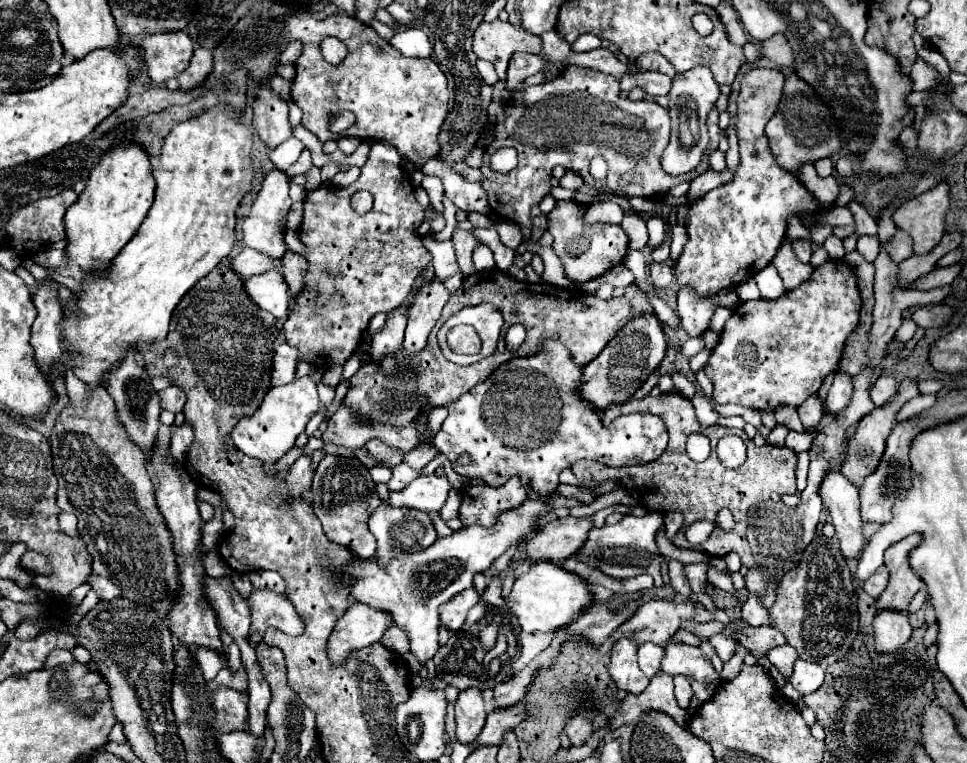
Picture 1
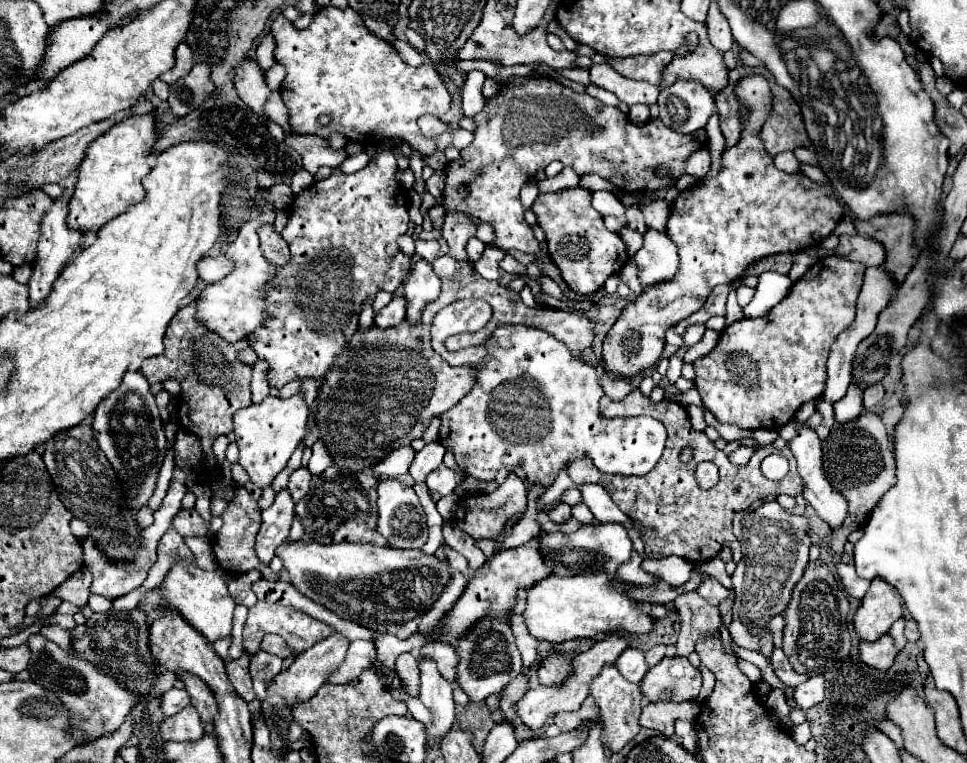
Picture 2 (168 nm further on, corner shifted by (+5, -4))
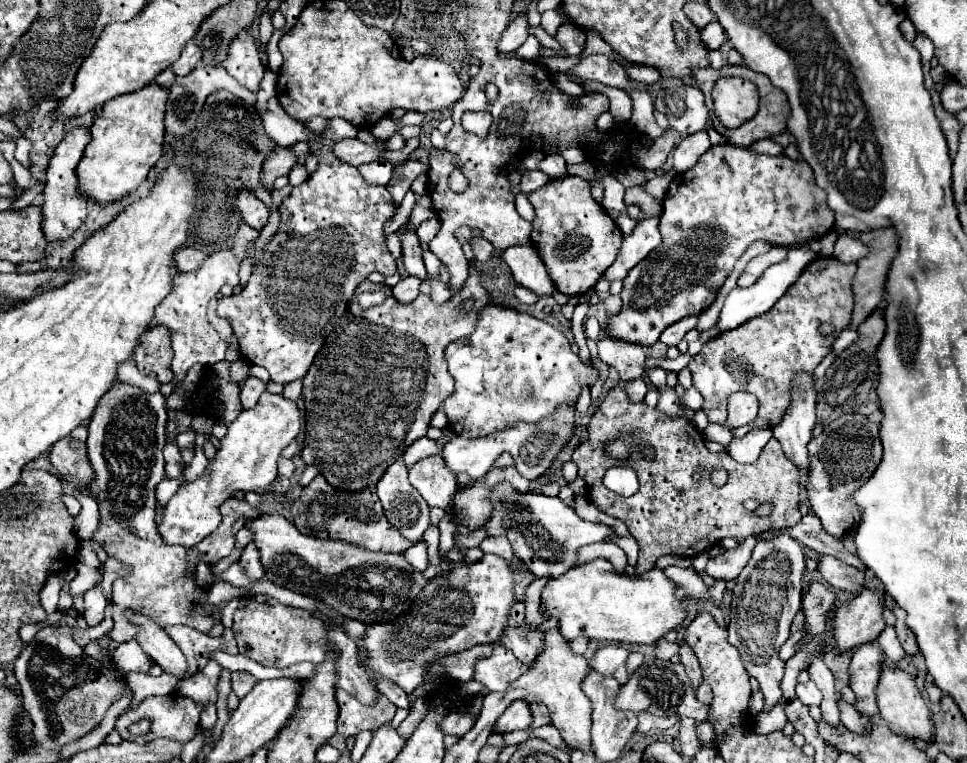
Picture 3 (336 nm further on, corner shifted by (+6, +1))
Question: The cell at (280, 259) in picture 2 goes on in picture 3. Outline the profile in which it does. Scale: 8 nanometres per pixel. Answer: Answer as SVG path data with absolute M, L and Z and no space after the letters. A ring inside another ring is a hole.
M242 188L242 190L238 192L238 202L236 202L236 206L238 206L240 214L242 214L242 220L244 220L248 226L252 226L252 228L256 228L256 230L262 230L262 228L266 226L266 222L268 222L268 208L266 208L266 204L264 204L262 200L256 198L254 192Z

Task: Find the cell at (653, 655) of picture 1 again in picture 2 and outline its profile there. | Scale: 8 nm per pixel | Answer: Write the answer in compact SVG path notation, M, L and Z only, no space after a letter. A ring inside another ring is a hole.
M625 649L619 655L619 659L615 661L615 665L623 673L623 677L627 677L627 681L631 681L631 683L639 683L645 677L645 673L649 671L645 653L641 649Z

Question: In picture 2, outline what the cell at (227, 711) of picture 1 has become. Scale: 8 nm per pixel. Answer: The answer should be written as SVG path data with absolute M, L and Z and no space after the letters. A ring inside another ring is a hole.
M177 671L177 675L179 675L179 679L185 681L185 689L191 697L191 705L201 715L201 723L211 725L215 721L215 715L219 709L217 709L217 701L215 701L213 691L209 689L209 685L201 677L185 673L185 671Z

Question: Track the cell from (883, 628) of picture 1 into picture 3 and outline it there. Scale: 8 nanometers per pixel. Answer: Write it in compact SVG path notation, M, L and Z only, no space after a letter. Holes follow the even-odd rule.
M862 644L854 650L850 660L850 688L856 694L854 708L864 718L878 716L874 688L878 684L880 666L884 660L884 652L876 644Z

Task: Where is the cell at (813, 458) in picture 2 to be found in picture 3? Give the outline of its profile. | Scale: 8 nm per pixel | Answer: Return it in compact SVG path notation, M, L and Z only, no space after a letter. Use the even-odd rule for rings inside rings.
M796 372L792 378L792 400L782 420L772 428L774 438L782 444L786 458L808 470L808 442L816 424L816 384L808 372Z

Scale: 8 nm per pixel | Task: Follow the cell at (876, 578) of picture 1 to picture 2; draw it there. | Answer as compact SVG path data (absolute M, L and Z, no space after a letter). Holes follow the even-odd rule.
M837 563L837 575L841 577L841 583L845 587L845 591L855 597L855 599L861 599L865 597L871 581L867 579L861 579L857 573L855 573L855 567L853 565L845 565L845 563Z

